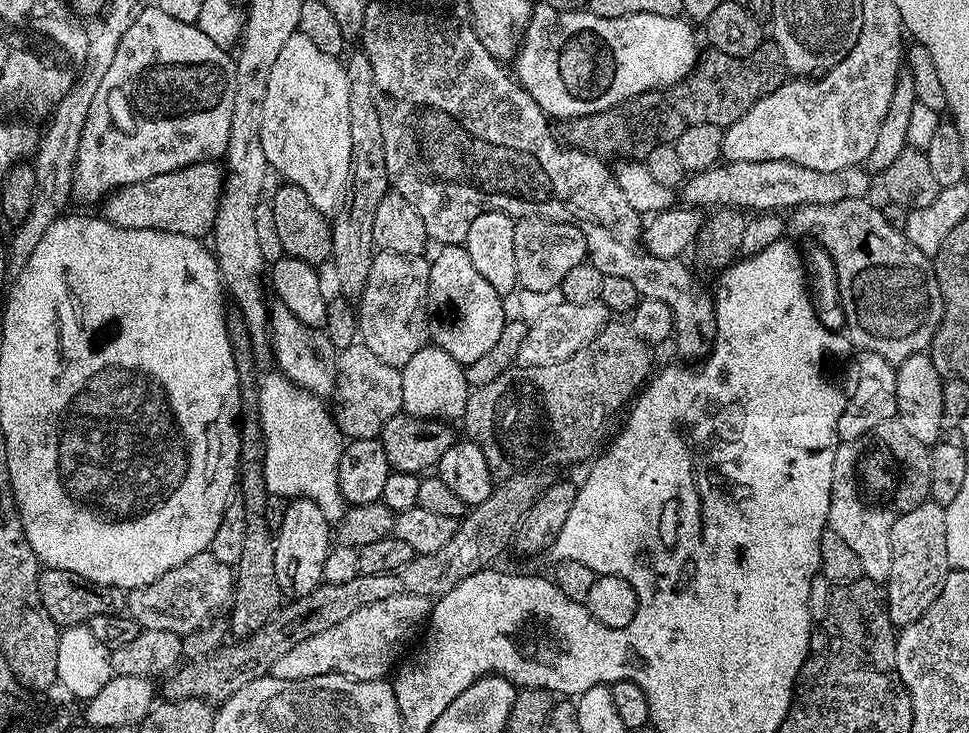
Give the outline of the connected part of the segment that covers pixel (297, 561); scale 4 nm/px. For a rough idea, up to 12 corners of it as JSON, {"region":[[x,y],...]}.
{"region":[[288,500],[275,533],[281,593],[324,583],[330,521],[312,500]]}

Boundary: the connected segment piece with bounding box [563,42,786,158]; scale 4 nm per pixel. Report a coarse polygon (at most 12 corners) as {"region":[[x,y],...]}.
{"region":[[780,47],[715,50],[668,88],[563,125],[573,148],[647,158],[725,129],[786,79]]}

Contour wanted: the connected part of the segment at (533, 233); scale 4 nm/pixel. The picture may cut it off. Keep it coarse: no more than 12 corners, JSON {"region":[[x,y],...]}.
{"region":[[522,216],[514,226],[517,285],[554,290],[585,263],[573,224]]}

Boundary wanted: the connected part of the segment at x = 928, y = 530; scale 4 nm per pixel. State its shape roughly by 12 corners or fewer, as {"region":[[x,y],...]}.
{"region":[[945,507],[896,518],[888,613],[918,622],[949,574]]}

